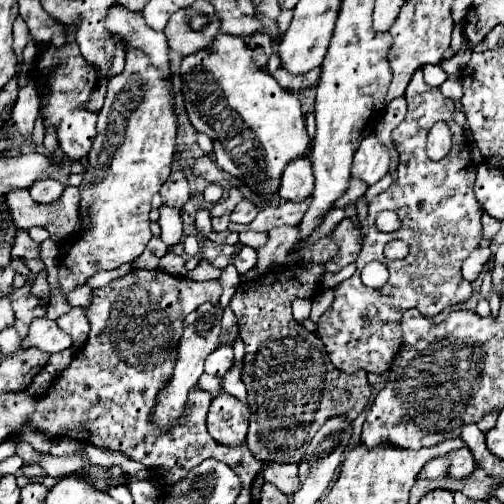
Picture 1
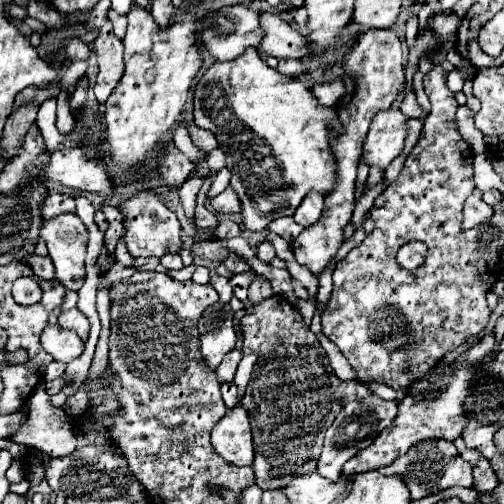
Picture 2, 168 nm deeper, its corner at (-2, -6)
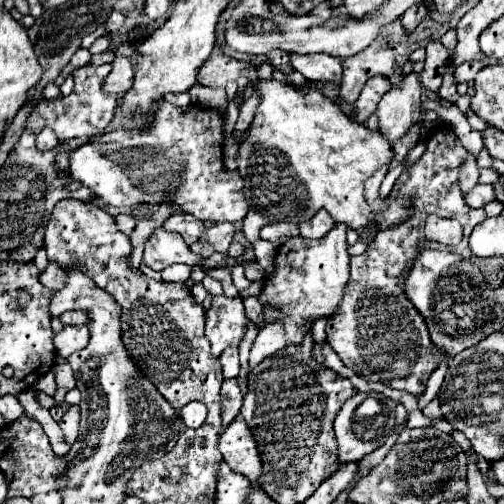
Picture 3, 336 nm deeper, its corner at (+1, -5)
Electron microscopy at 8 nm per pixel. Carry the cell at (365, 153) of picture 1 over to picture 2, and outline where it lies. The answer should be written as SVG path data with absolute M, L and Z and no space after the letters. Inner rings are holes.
M388 108L376 114L364 142L364 160L368 166L386 168L402 152L408 136L406 122L408 116L400 108Z

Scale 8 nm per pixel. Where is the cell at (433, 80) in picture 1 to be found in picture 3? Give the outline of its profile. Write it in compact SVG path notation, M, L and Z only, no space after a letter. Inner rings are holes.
M463 63L463 65L459 65L459 67L455 67L455 71L453 71L453 75L455 75L455 81L457 83L467 83L467 81L473 81L475 79L475 75L477 75L477 71L479 69L483 69L485 67L485 63Z

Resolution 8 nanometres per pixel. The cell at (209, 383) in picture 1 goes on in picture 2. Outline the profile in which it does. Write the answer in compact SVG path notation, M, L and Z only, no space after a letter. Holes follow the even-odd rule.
M228 382L228 384L222 384L222 398L226 402L228 408L234 408L238 404L238 398L240 398L240 392L236 388L234 382Z

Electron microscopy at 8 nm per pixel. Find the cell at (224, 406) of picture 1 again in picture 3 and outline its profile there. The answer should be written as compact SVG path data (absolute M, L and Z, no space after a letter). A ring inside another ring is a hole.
M233 419L231 425L219 435L219 451L223 461L249 481L257 481L261 475L261 459L257 453L255 439L243 419Z

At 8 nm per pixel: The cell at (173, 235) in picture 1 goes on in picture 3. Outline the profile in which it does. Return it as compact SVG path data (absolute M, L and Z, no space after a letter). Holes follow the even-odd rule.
M169 265L169 269L163 269L163 279L165 281L175 281L175 283L185 283L191 275L189 265Z

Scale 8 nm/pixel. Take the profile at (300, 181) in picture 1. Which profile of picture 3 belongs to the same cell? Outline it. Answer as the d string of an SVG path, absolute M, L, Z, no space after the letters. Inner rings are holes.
M319 209L309 221L303 221L299 225L299 231L301 231L301 237L319 239L333 227L333 223L335 223L333 217L329 217L329 213L325 213L325 209Z

